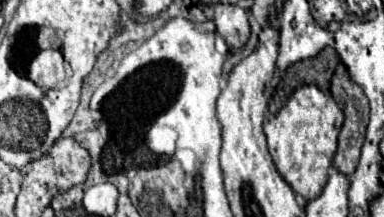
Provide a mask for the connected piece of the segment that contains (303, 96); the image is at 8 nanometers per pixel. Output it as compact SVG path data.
M315 85L297 87L279 113L263 127L269 153L281 177L305 199L313 199L327 183L327 171L337 151L337 135L343 125L343 111Z

